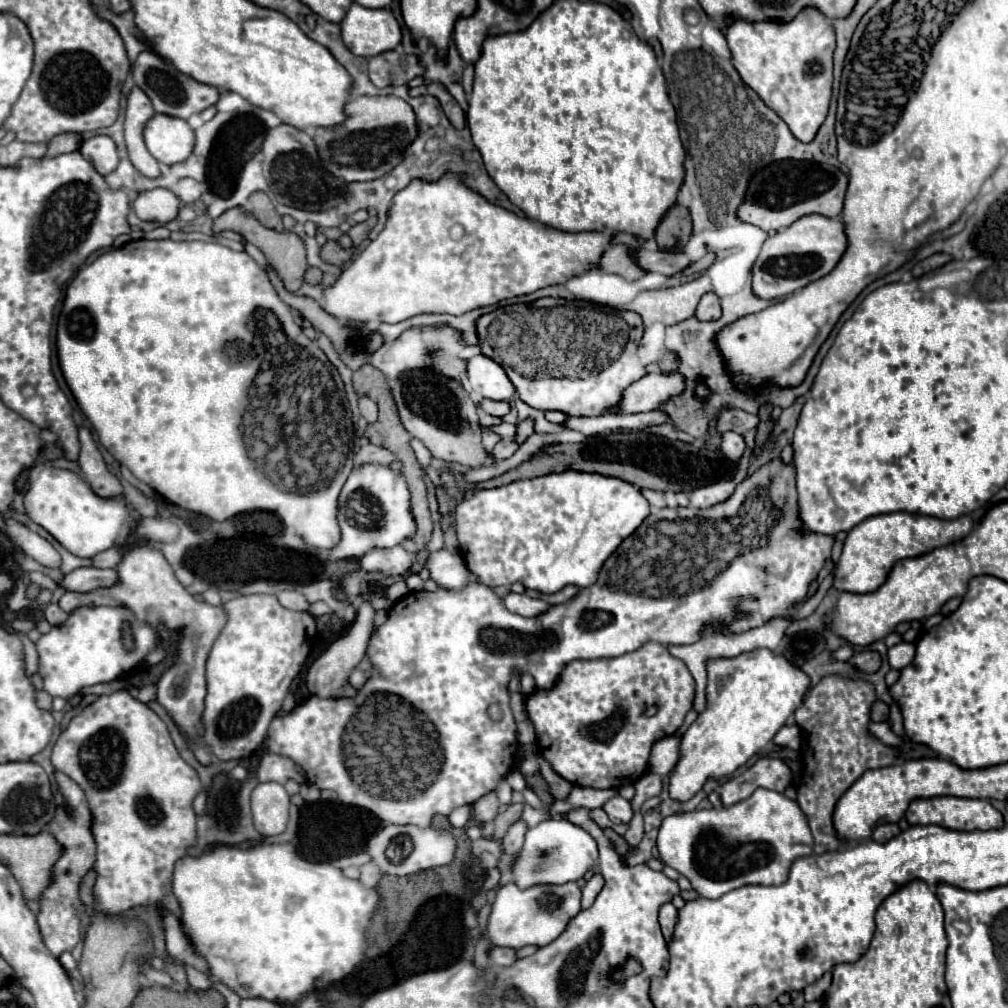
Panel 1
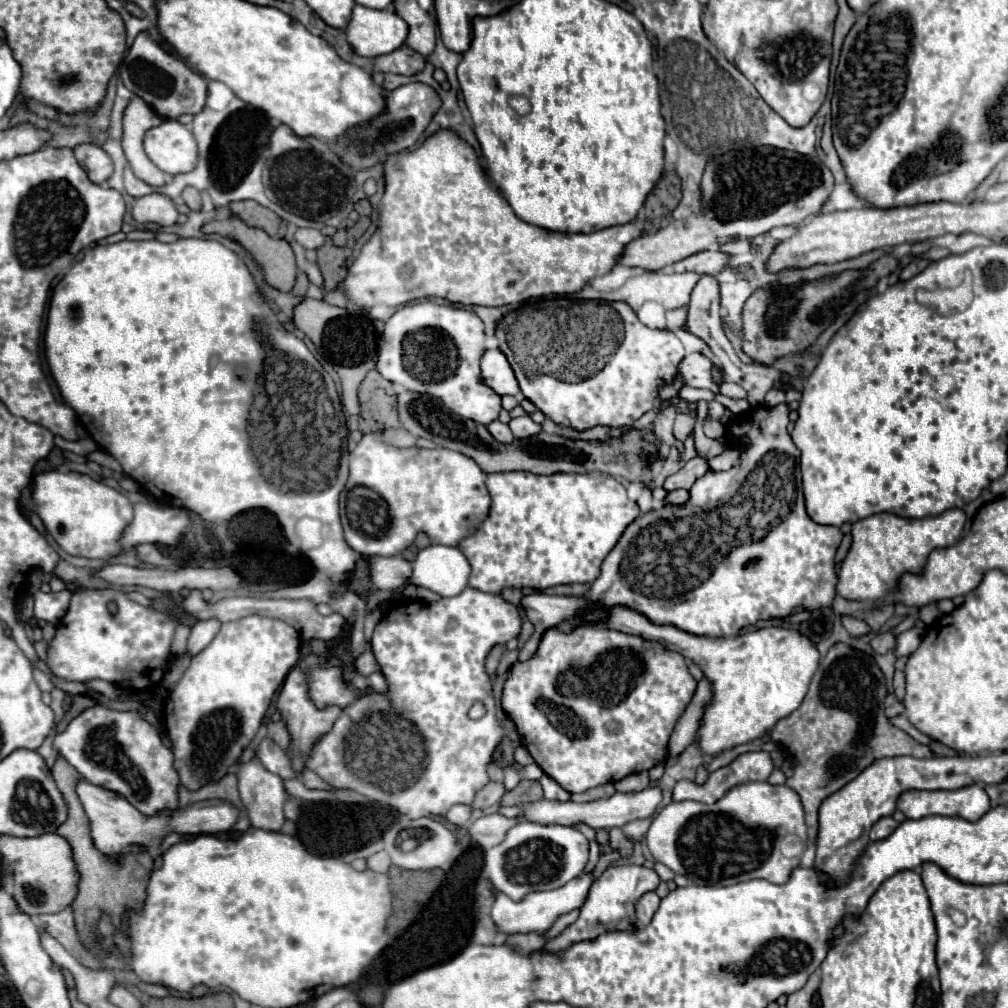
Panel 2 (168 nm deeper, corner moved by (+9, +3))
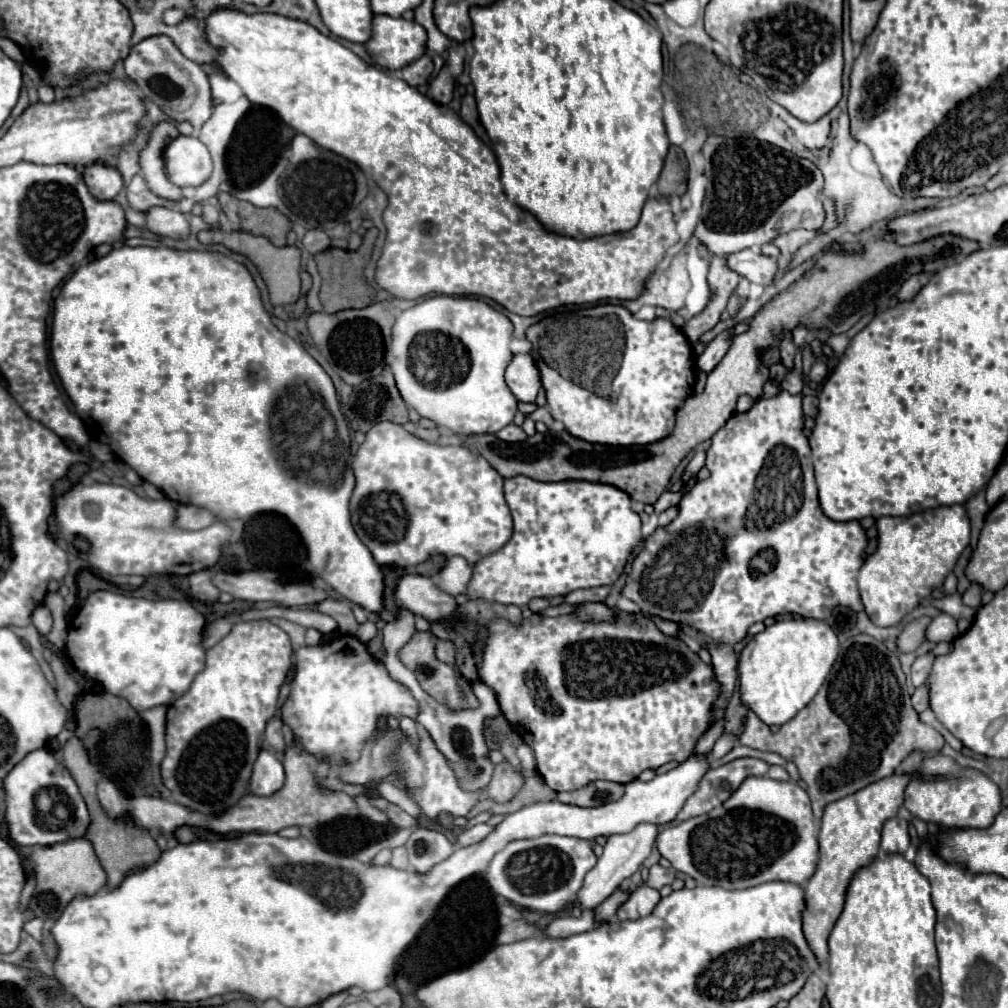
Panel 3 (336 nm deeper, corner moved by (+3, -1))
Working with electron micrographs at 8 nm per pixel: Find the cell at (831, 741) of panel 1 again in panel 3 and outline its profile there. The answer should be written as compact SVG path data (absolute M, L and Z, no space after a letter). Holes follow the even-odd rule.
M857 634L847 638L841 644L839 658L829 672L825 684L817 692L817 696L801 710L797 716L793 716L789 722L785 722L779 732L771 732L763 720L755 716L755 712L749 710L747 714L747 728L739 736L739 742L749 748L777 752L785 760L793 762L799 768L801 780L809 784L809 796L813 804L813 814L817 820L823 816L823 808L841 796L849 796L877 780L883 780L895 772L895 768L901 764L903 758L907 758L913 750L927 750L927 752L939 752L945 744L943 736L929 724L923 724L919 720L919 714L911 706L911 694L907 688L905 672L901 670L901 662L897 652L889 650L883 642L875 640L867 634Z

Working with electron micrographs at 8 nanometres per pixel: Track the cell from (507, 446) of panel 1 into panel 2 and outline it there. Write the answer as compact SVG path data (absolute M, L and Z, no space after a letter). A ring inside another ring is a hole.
M493 420L487 428L489 428L491 436L493 436L497 442L501 442L501 444L511 444L511 442L513 442L513 434L511 434L511 430L509 430L507 424L503 424L503 422L499 422L499 420Z

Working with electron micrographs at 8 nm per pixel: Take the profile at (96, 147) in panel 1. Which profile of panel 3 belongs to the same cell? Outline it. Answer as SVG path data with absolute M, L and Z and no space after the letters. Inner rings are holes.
M91 164L83 172L83 180L95 200L113 200L123 188L123 178L117 168L105 164Z

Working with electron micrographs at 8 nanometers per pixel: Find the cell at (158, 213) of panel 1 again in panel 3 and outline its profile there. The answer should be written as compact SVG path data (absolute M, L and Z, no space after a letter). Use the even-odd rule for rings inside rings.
M151 208L147 214L147 228L157 236L183 240L189 236L189 222L185 214L169 208Z

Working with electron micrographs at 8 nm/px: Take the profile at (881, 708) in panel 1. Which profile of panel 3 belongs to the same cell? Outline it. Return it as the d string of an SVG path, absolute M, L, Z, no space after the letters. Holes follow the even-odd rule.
M923 684L913 694L913 706L917 712L923 712L929 708L929 684Z

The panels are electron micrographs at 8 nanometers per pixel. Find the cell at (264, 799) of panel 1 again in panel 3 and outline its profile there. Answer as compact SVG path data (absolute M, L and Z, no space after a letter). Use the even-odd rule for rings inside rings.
M261 750L253 766L251 794L271 796L283 786L283 782L285 782L283 764L269 750Z

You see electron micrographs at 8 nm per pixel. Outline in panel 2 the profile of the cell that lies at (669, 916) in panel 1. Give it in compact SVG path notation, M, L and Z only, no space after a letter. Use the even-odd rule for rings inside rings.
M647 892L641 896L641 900L637 902L637 926L645 928L653 920L653 914L657 912L659 902L661 898L655 892Z

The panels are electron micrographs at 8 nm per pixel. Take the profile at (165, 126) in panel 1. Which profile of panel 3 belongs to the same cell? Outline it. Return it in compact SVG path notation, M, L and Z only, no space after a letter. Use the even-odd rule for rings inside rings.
M179 136L165 148L167 178L175 186L201 186L213 172L207 146L193 136Z

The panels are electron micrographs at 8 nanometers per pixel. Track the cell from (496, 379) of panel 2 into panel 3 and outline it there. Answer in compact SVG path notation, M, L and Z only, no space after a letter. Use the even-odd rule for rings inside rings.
M515 354L507 366L505 380L519 402L535 402L537 392L541 390L539 368L535 368L531 354Z

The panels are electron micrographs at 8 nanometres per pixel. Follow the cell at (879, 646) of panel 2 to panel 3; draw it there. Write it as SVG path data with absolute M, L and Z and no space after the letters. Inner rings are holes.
M921 616L921 618L913 620L911 624L907 624L903 628L899 640L897 640L899 650L901 652L913 652L913 650L917 650L923 644L923 640L925 640L925 630L927 630L929 624L931 624L931 616Z

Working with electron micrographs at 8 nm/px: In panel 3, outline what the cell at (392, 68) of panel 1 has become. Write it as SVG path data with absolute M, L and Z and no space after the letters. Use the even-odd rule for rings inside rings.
M415 60L401 70L401 78L411 86L429 84L431 74L433 74L433 62L431 60Z

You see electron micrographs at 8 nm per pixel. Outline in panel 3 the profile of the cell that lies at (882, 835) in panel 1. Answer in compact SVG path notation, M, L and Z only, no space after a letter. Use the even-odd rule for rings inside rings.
M893 816L885 822L883 826L883 836L881 836L881 850L887 854L905 854L909 848L909 834L907 834L907 820Z

